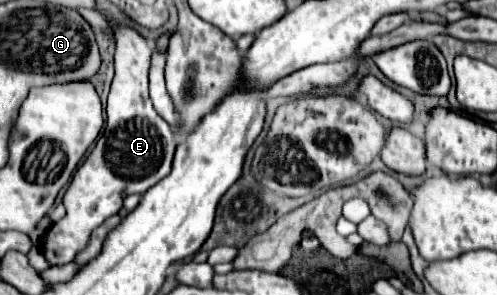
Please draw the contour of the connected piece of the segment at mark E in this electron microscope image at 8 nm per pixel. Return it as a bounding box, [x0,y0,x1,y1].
[40,28,176,266]

